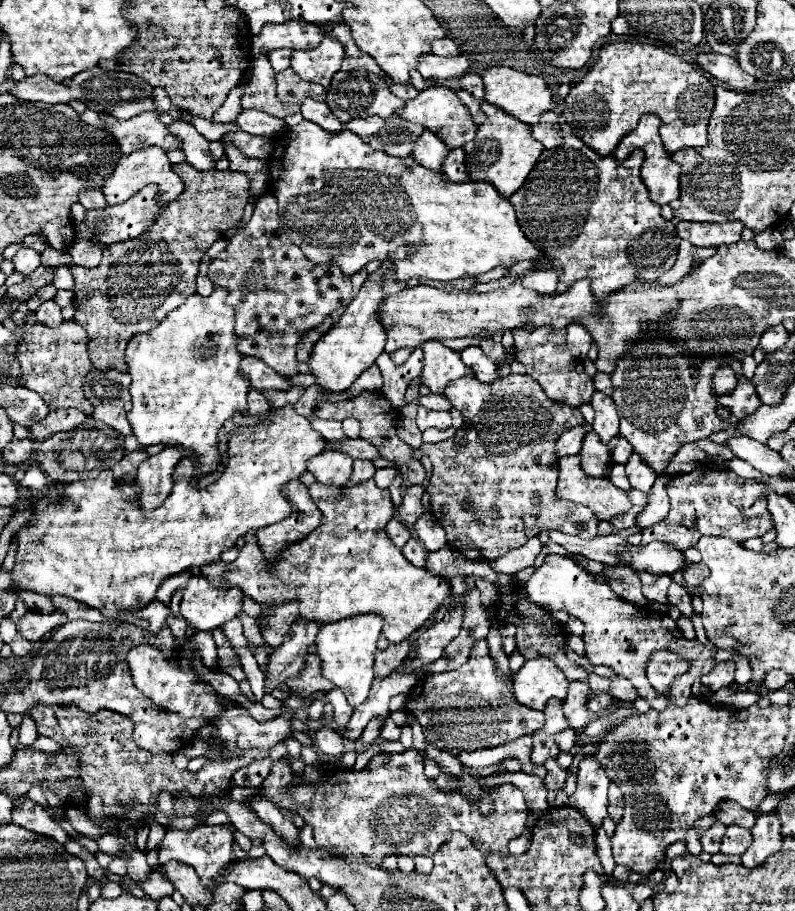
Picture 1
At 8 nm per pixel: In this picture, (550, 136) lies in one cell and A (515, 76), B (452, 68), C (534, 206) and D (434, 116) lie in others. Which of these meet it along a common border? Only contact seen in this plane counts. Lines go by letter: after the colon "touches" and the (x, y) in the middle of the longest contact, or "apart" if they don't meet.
A: touches (540, 116)
B: apart
C: touches (561, 138)
D: apart

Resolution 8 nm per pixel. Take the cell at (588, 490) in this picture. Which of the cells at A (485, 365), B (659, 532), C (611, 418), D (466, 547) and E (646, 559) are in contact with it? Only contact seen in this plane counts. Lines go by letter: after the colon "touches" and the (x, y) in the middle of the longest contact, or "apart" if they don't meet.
A: apart
B: apart
C: apart
D: touches (571, 500)
E: apart

